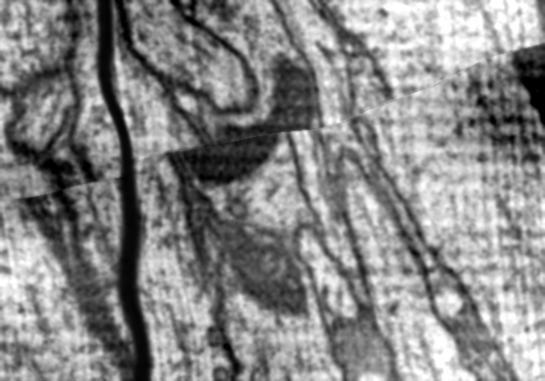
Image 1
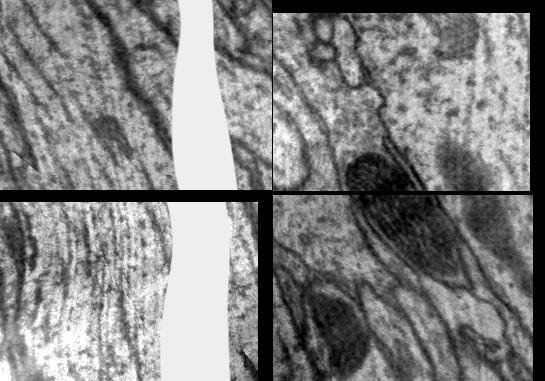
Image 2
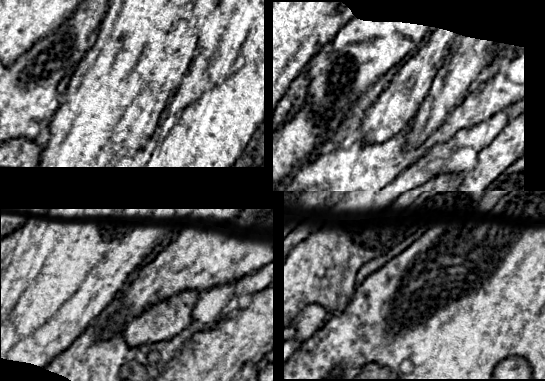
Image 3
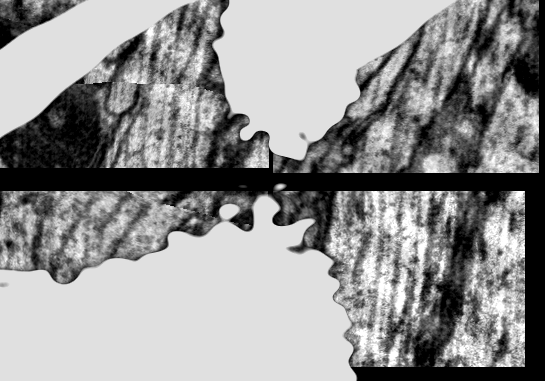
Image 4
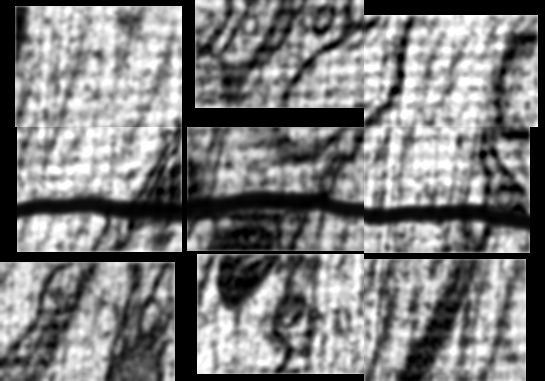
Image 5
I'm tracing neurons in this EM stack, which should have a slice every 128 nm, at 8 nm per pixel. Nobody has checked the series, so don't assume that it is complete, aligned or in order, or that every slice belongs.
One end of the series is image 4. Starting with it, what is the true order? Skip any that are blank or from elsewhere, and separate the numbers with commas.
4, 1, 5, 2, 3

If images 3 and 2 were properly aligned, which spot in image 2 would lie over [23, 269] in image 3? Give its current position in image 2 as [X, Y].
[17, 64]

